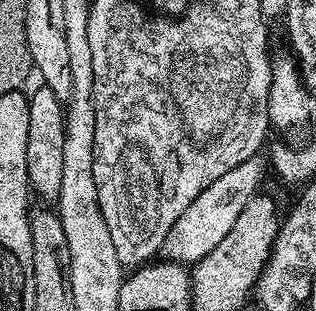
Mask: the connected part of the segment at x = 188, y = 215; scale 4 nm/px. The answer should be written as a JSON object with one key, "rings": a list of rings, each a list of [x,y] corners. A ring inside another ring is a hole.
{"rings":[[[250,157],[244,163],[237,164],[224,175],[220,175],[215,183],[209,184],[188,205],[180,218],[172,225],[165,241],[162,244],[161,254],[165,260],[174,261],[178,264],[193,265],[212,251],[231,231],[236,223],[237,216],[244,211],[248,199],[257,194],[260,181],[264,177],[264,165],[262,159]]]}

